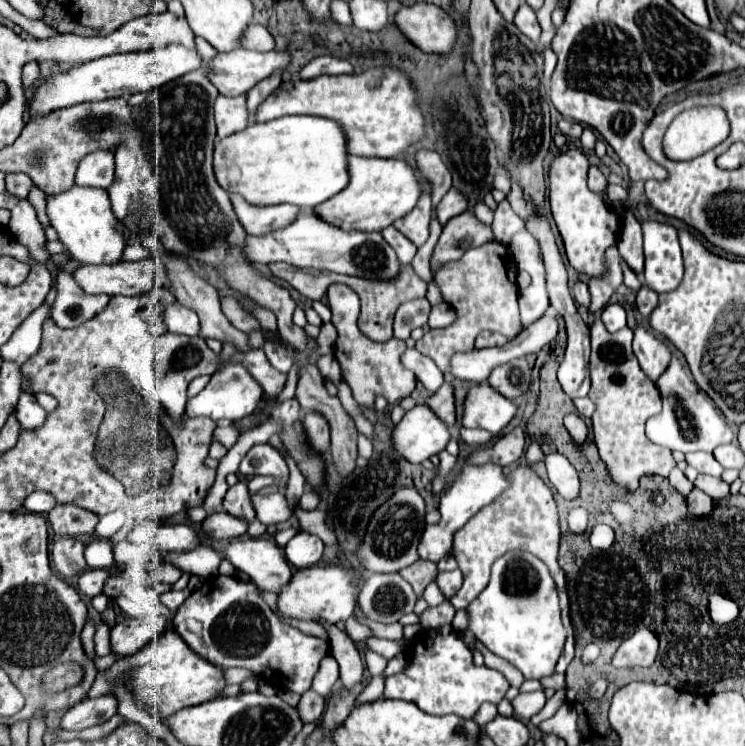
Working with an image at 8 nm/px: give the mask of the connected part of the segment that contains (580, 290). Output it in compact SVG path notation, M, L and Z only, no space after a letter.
M577 282L575 286L573 286L573 296L575 296L575 302L579 304L579 306L589 306L589 302L591 302L591 296L589 296L589 290L587 290L587 284L583 284L583 282Z

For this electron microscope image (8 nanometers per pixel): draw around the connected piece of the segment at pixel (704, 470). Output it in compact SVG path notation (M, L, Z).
M695 452L695 454L687 454L685 456L687 464L693 466L699 474L709 474L709 476L721 476L723 468L721 464L717 464L717 460L713 458L713 454L705 454L705 452Z

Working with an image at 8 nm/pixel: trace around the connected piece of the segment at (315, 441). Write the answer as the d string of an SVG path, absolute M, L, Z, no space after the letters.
M305 412L305 432L311 446L317 452L325 452L329 448L329 422L319 412Z

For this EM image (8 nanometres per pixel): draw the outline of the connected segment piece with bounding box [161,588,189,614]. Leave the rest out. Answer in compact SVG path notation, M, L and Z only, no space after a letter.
M187 588L185 590L171 590L171 592L161 594L161 600L171 610L171 614L175 614L177 608L179 608L179 604L183 604L187 596L189 596L189 590Z

